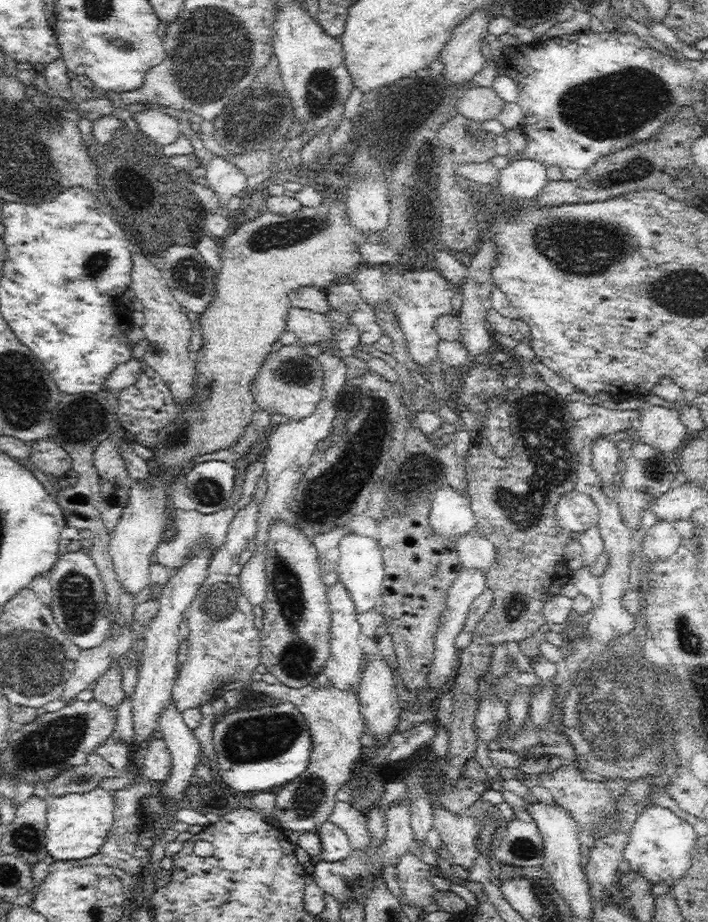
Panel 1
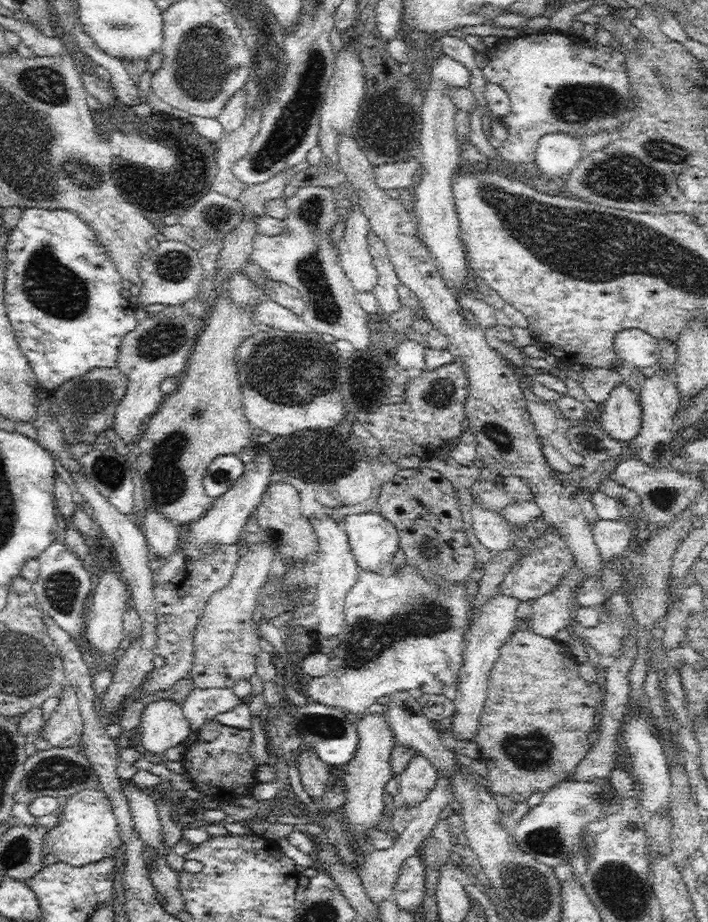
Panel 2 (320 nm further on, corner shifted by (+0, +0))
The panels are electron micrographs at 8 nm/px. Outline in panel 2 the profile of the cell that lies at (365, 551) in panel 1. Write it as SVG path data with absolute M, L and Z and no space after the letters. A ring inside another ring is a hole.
M377 508L366 514L347 516L343 523L359 568L385 574L401 546L399 531Z

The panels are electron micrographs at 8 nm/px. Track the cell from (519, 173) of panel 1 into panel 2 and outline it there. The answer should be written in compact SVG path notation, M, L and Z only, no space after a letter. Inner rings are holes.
M546 134L535 148L534 162L547 179L568 176L583 157L584 139L568 134Z

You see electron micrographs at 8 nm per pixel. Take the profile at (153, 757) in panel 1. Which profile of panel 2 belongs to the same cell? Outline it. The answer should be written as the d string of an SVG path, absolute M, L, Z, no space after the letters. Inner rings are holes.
M172 699L152 701L140 715L141 744L153 760L160 760L169 748L182 744L191 733L181 704Z

